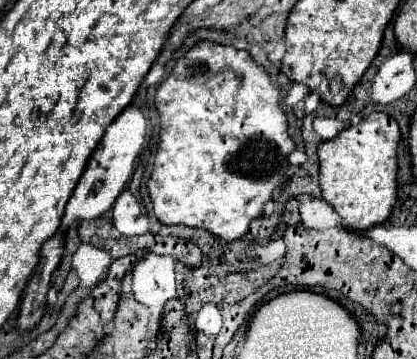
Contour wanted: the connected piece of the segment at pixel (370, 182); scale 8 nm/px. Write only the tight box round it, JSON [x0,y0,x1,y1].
[317,112,399,230]

